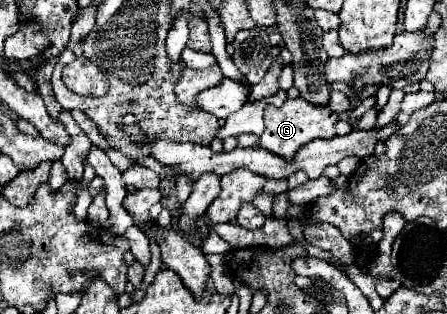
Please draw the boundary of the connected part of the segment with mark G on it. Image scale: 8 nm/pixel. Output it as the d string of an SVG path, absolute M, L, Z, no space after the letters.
M288 99L281 109L274 105L268 105L264 111L264 123L266 129L260 135L260 147L276 153L284 161L290 161L298 149L308 145L314 139L328 139L334 137L334 123L338 121L338 115L330 107L316 107L312 103L306 103L304 99Z

